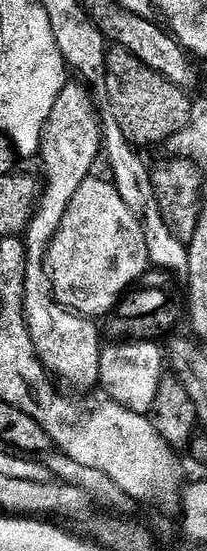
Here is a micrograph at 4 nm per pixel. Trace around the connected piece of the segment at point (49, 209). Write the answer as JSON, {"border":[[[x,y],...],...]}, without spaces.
{"border":[[[64,86],[58,99],[55,100],[54,109],[44,128],[39,156],[46,169],[47,181],[45,179],[32,221],[24,232],[27,260],[31,264],[38,265],[43,262],[48,247],[64,219],[71,198],[83,181],[93,174],[98,155],[101,156],[104,135],[102,137],[96,107],[89,92],[91,90],[84,87],[81,93],[76,93],[72,97],[71,88]]]}

